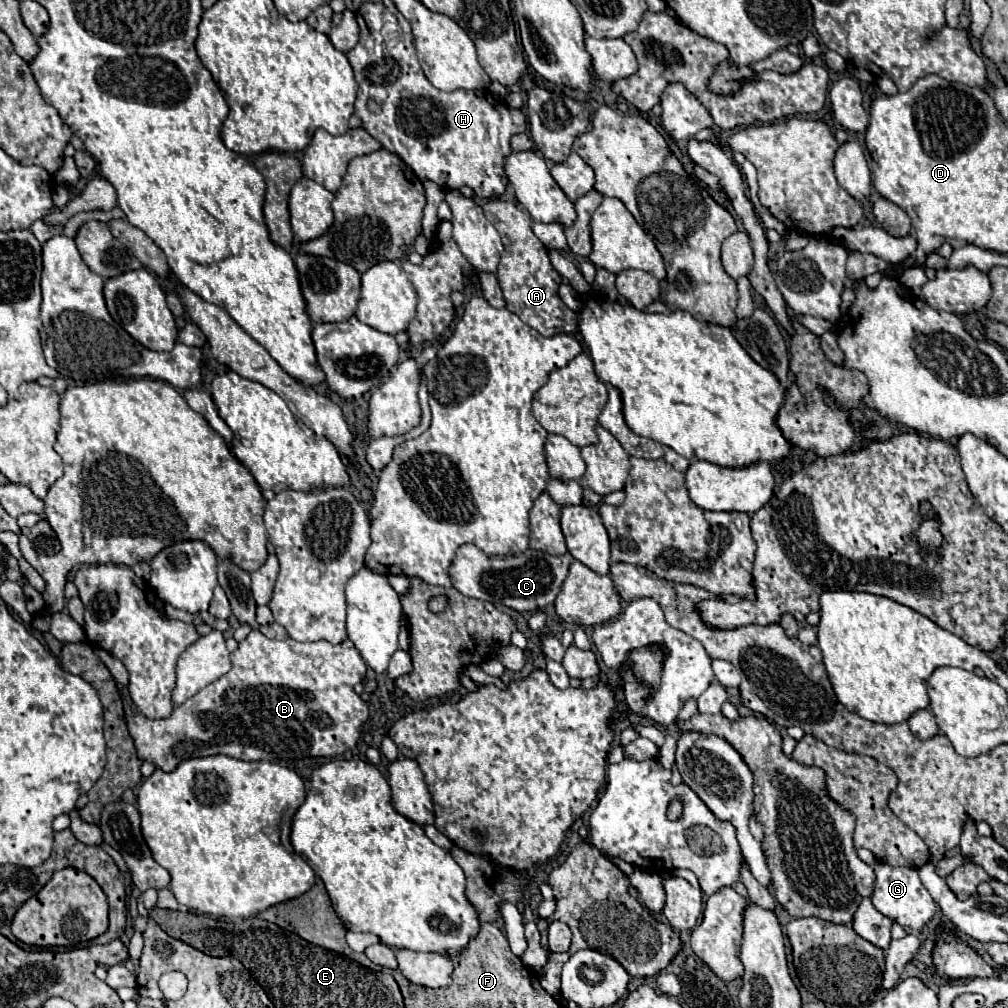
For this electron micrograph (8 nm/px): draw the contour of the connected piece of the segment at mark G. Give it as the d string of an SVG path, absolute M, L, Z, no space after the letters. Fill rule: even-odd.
M880 862L874 866L874 872L876 872L876 884L872 892L872 904L878 912L882 912L884 916L892 918L894 922L898 922L908 930L920 930L934 916L936 904L934 900L930 900L930 892L926 892L924 884L920 882L918 870L898 868Z

